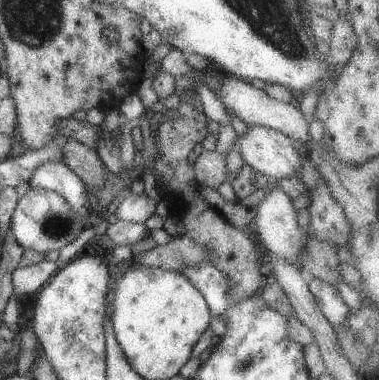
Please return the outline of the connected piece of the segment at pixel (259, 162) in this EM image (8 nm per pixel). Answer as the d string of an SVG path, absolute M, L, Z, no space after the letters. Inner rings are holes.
M249 125L238 138L238 151L245 165L249 165L256 173L265 174L269 180L281 181L283 178L295 177L295 170L301 164L300 156L291 146L291 140L282 132L261 125Z

